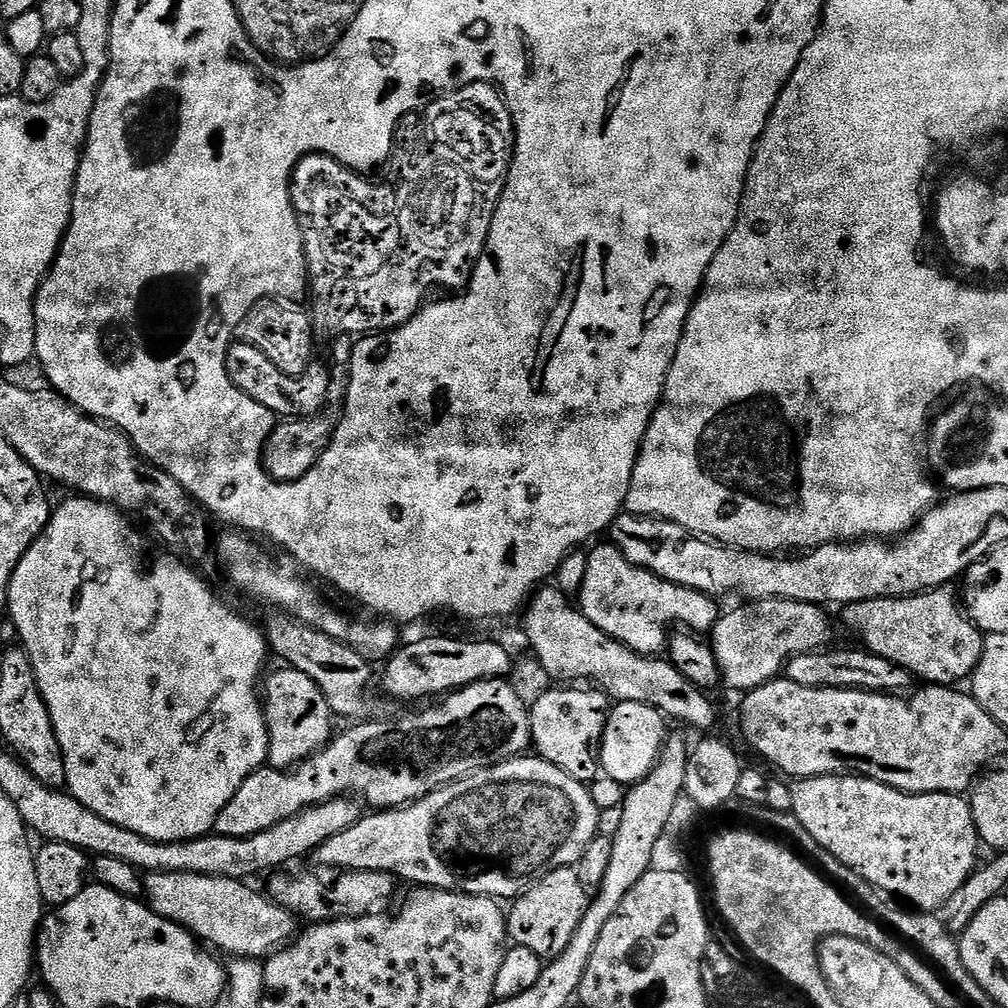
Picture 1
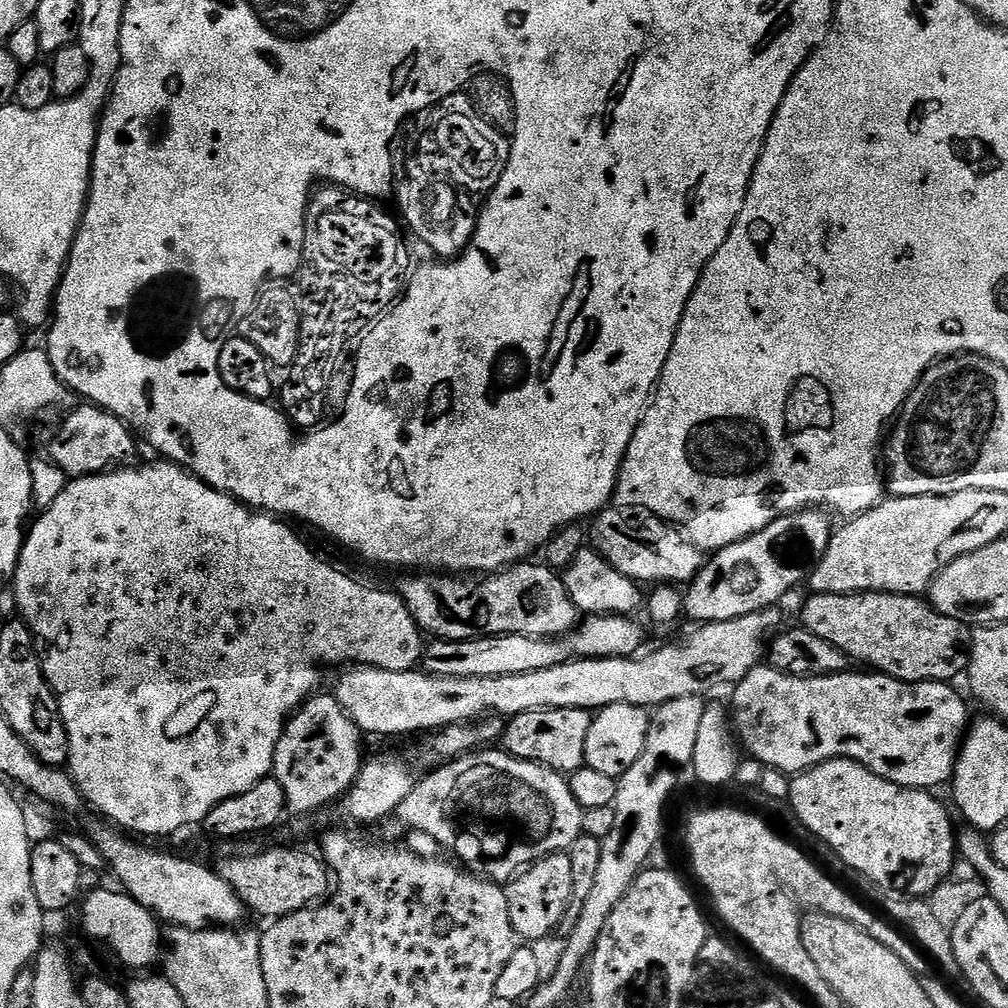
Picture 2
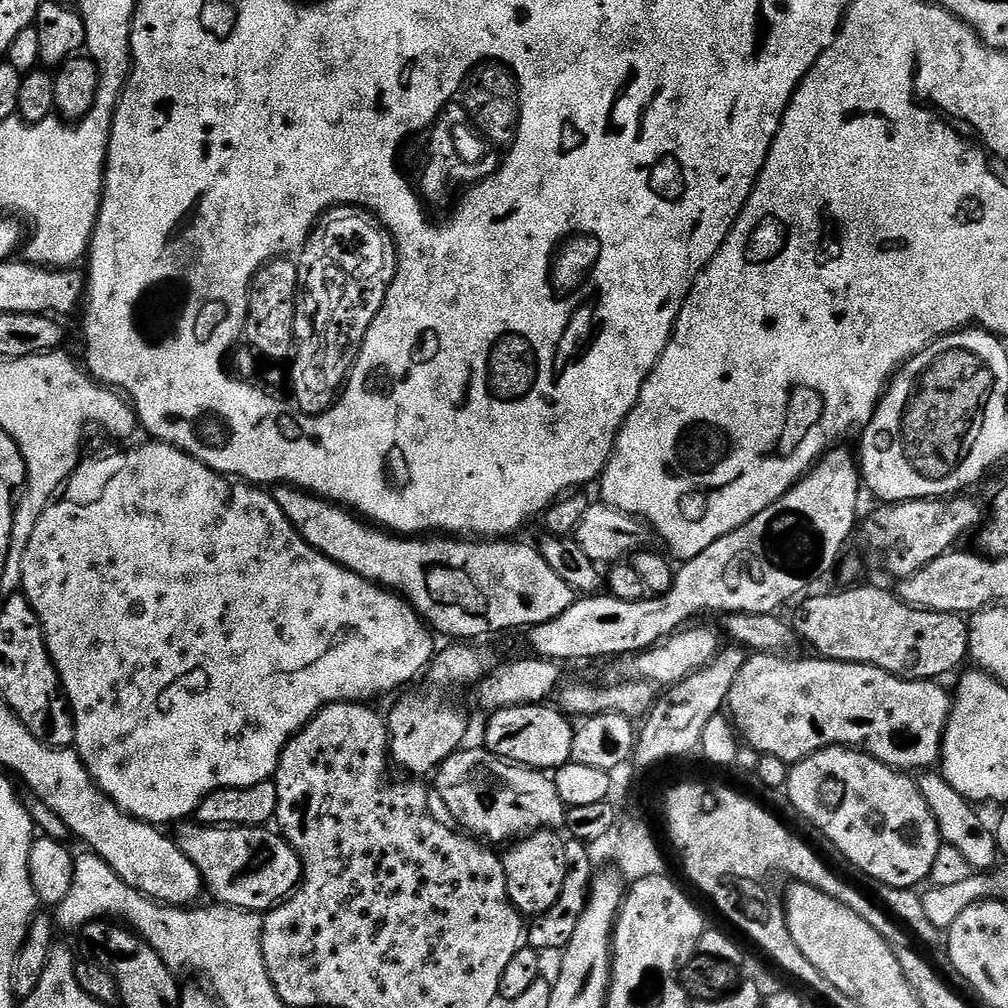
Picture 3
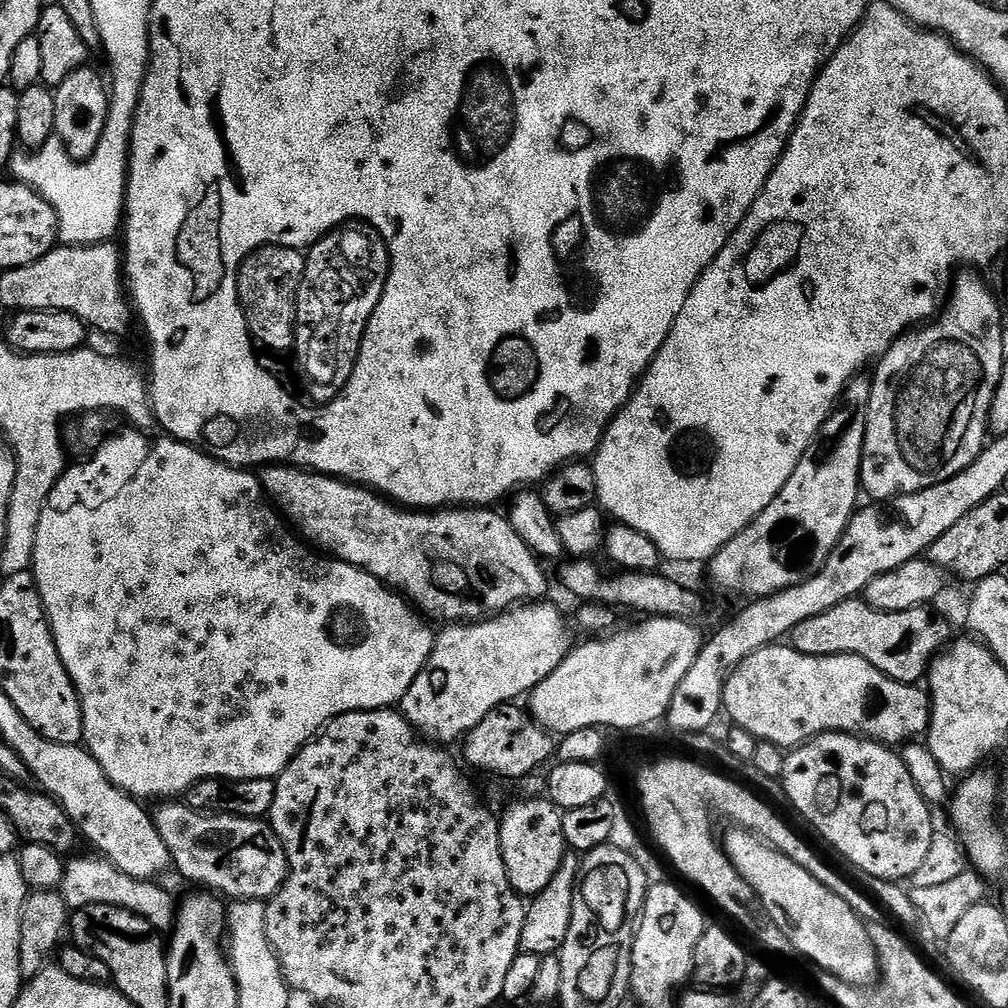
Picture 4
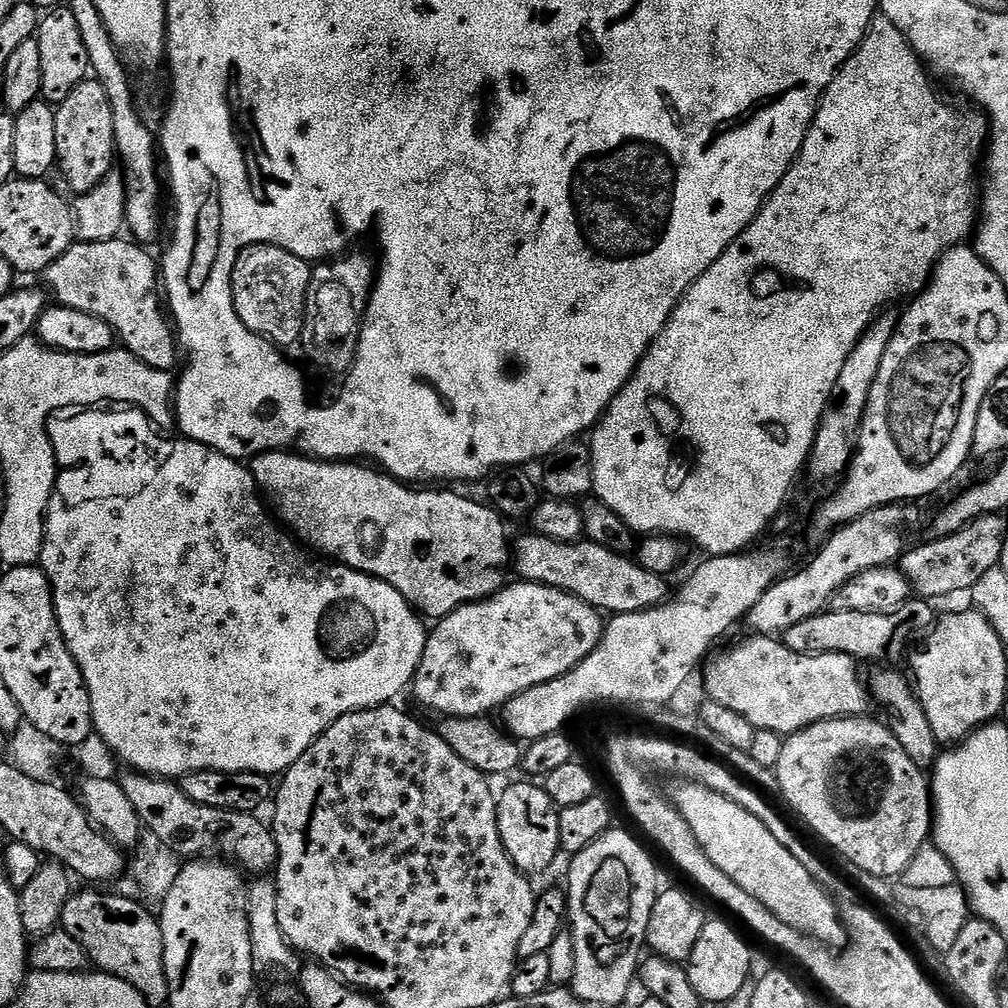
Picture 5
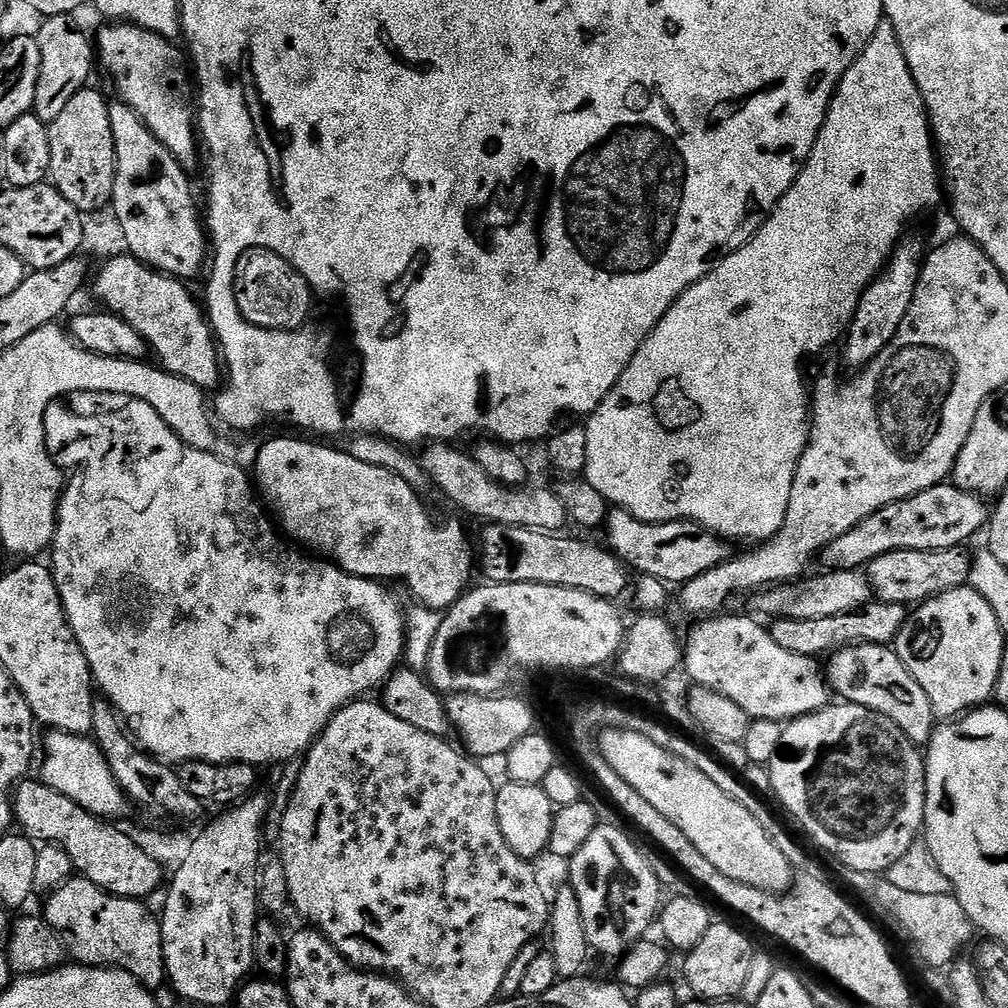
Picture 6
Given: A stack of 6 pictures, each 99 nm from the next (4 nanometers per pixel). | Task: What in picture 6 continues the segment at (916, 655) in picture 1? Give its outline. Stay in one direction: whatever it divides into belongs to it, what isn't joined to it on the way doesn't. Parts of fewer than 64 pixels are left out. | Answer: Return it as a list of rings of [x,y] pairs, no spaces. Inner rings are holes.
[[[869,602],[865,608],[859,608],[857,612],[838,614],[834,618],[814,618],[813,620],[776,618],[771,621],[770,631],[774,642],[778,642],[782,650],[790,650],[790,654],[820,658],[835,652],[838,648],[846,647],[847,644],[891,645],[909,620],[910,612],[905,605]]]

